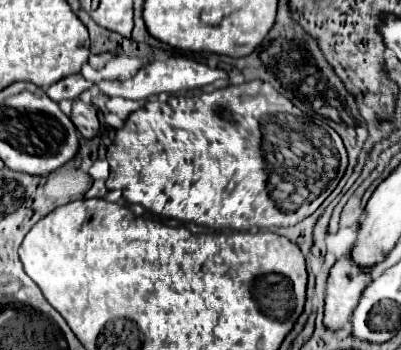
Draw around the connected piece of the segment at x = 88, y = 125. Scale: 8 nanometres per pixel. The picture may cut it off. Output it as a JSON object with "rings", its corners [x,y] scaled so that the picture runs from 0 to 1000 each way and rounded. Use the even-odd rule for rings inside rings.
{"rings":[[[202,283],[182,289],[177,306],[177,346],[187,351],[192,374],[217,391],[232,397],[247,380],[247,340],[242,340],[242,311],[222,294],[207,294]]]}

